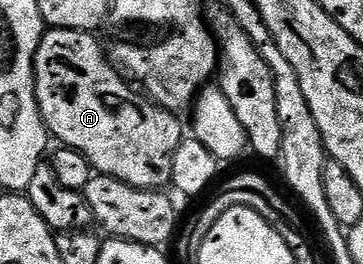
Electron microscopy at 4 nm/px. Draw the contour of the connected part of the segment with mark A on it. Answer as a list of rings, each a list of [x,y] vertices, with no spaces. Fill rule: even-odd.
[[[53,28],[40,39],[36,51],[36,101],[44,127],[55,139],[56,136],[60,139],[63,147],[78,150],[99,175],[113,176],[135,188],[167,189],[172,182],[176,148],[186,139],[185,125],[184,128],[180,125],[177,113],[160,107],[117,72],[108,61],[101,41],[94,37],[92,32]]]

